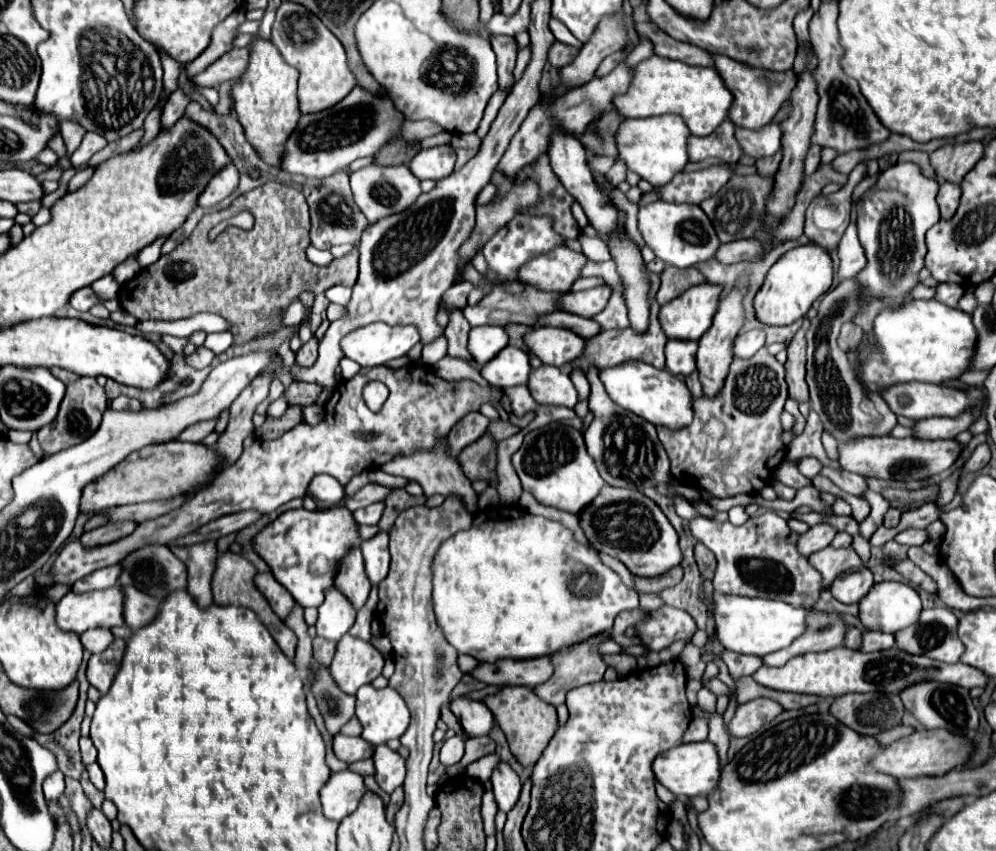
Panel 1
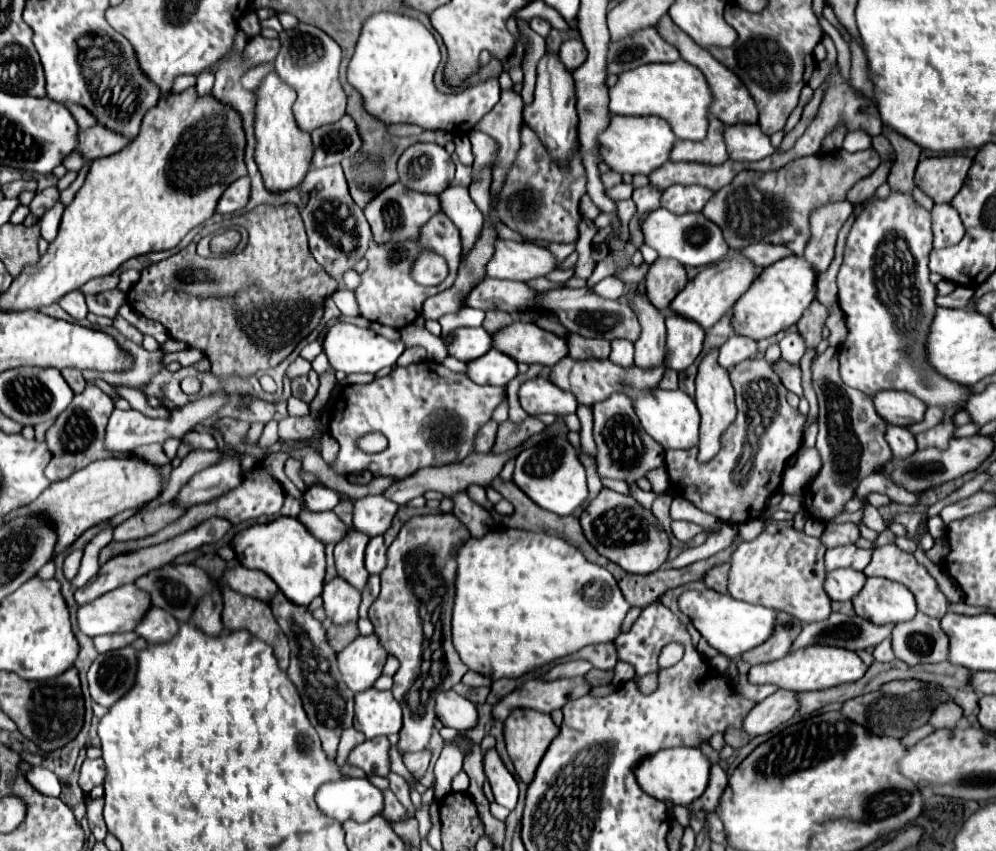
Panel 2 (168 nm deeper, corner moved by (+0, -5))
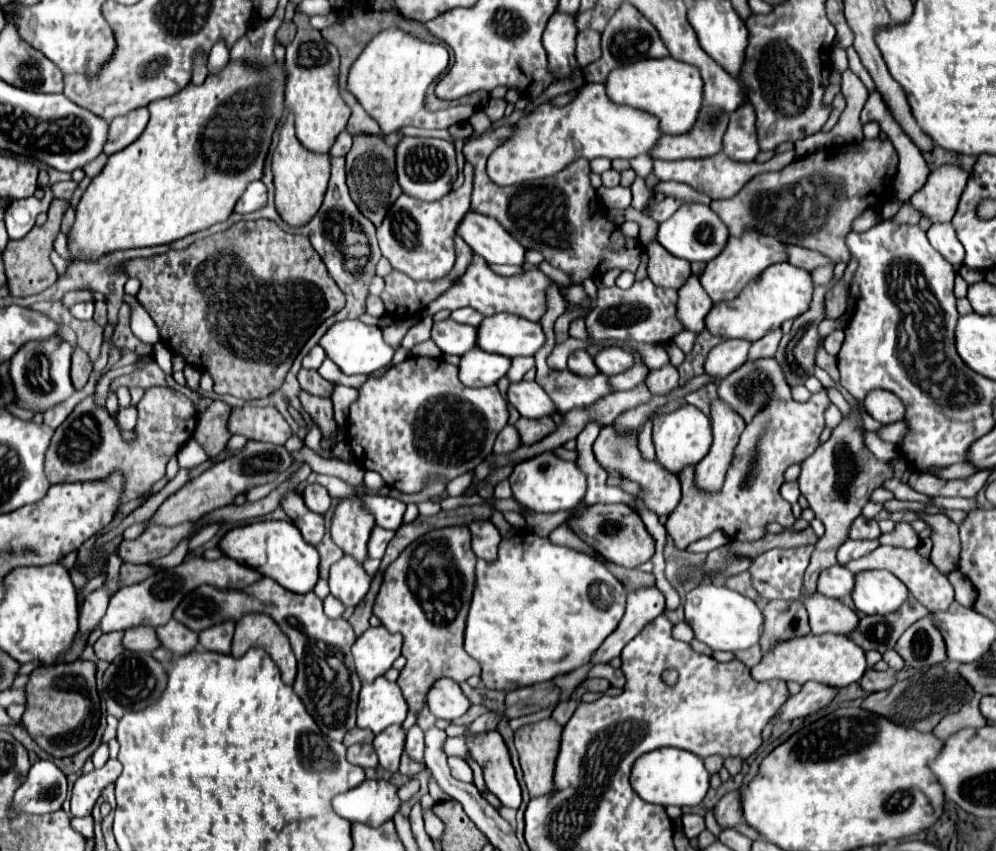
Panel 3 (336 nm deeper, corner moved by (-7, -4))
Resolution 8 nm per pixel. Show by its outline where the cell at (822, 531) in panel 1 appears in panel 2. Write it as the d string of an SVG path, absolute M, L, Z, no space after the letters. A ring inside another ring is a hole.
M832 524L824 530L824 534L820 536L822 544L826 548L836 548L836 546L846 546L846 544L854 544L858 540L860 532L856 524Z

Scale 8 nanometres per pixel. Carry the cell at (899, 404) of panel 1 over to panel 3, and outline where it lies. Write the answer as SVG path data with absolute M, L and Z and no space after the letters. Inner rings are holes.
M875 389L867 393L867 397L863 399L863 407L875 421L883 425L903 421L903 413L905 413L905 407L899 401L899 397L895 397L885 389Z

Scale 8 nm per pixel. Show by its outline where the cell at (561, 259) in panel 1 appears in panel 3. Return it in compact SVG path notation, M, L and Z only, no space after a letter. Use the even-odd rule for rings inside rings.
M467 211L457 225L457 235L487 263L523 265L525 249L493 217Z

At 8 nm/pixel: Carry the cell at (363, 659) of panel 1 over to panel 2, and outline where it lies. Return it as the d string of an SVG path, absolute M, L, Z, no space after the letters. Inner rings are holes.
M358 636L342 652L338 652L338 668L344 684L352 692L364 692L374 686L386 664L388 652L380 646L378 638Z

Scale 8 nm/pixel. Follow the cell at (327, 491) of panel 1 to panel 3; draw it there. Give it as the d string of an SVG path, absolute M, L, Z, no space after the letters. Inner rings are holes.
M307 485L301 495L303 495L303 501L305 501L307 509L311 509L313 513L323 515L331 505L331 497L329 497L327 489L321 487L321 485Z

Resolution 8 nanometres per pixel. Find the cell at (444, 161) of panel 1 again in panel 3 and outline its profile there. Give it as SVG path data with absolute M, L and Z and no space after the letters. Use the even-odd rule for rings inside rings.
M403 137L395 147L397 159L397 181L405 195L421 201L437 201L451 191L451 183L457 177L457 161L453 143L445 139L425 137Z

